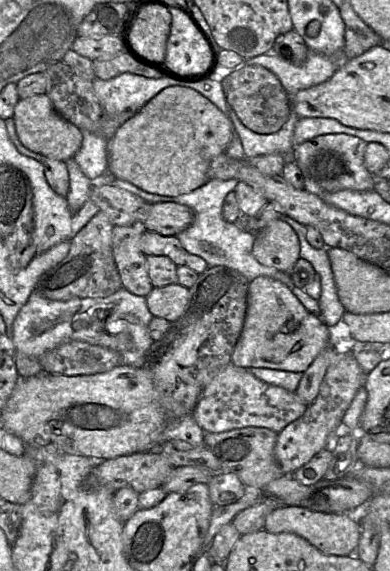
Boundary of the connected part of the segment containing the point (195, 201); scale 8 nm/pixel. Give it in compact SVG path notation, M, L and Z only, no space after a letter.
M209 179L201 187L178 196L164 196L149 193L125 180L114 180L114 184L124 190L140 196L150 204L156 202L176 202L190 207L195 215L193 223L176 237L182 246L191 254L203 258L208 267L226 266L242 273L249 282L259 276L267 276L281 281L290 289L295 287L289 273L268 267L259 263L252 255L252 247L256 233L243 229L238 223L230 223L223 218L222 207L226 195L234 191L238 184L237 179L220 180Z

